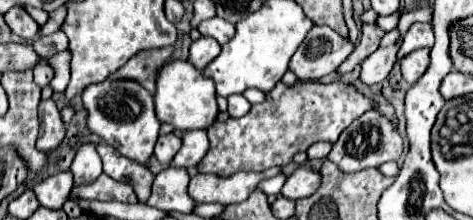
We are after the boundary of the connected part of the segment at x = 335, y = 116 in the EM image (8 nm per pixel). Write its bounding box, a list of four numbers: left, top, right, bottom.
[196,80,376,176]

